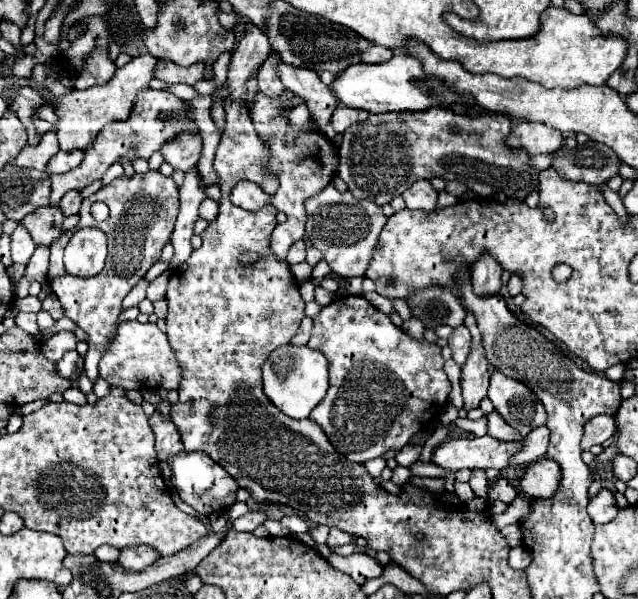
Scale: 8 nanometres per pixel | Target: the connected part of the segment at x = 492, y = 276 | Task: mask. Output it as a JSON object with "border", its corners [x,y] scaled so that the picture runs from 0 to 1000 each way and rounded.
{"border":[[[757,424],[751,434],[741,437],[741,481],[751,494],[779,491],[785,481],[785,457],[788,444],[770,427]]]}

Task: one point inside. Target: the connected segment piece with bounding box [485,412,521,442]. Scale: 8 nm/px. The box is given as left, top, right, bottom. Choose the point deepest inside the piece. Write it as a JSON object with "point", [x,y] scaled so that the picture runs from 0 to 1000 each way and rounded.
{"point":[779,713]}

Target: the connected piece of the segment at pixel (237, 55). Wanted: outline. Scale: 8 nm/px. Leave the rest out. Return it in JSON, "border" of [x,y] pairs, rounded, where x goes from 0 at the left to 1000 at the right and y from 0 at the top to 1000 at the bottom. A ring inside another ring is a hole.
{"border":[[[393,43],[381,67],[375,70],[371,83],[365,87],[362,107],[359,107],[359,127],[356,127],[356,150],[359,164],[365,170],[387,170],[387,137],[403,124],[406,110],[418,100],[422,90],[422,70],[418,60],[403,47]]]}

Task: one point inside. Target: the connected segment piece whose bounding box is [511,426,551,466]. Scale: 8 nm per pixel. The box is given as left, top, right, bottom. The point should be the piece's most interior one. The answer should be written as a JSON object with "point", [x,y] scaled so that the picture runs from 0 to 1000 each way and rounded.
{"point":[839,740]}

